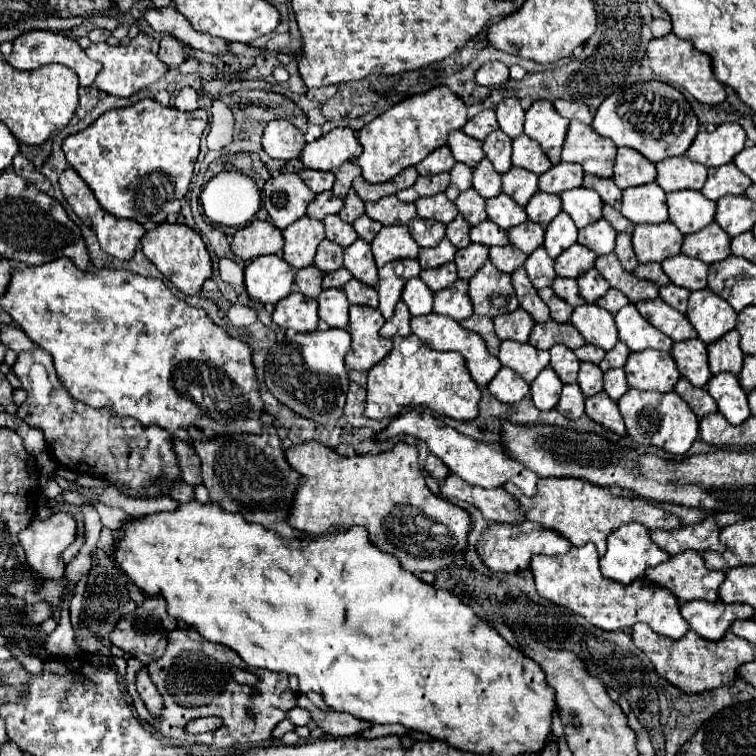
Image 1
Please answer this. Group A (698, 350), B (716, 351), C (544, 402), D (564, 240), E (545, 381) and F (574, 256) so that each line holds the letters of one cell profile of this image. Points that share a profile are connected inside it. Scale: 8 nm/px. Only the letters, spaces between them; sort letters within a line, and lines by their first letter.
A
B
C E
D
F

